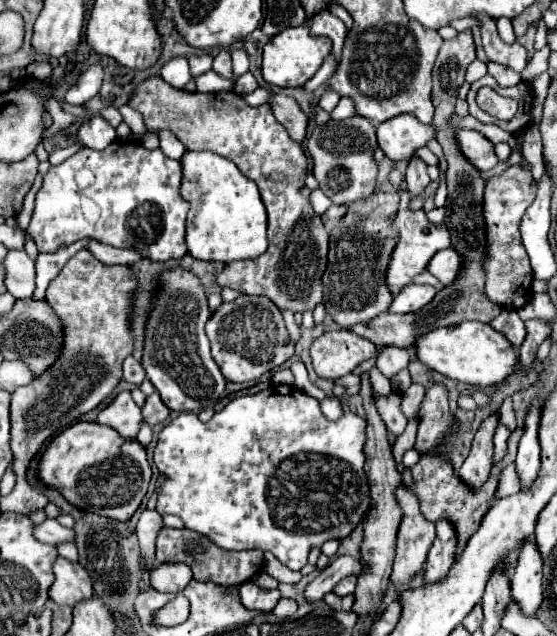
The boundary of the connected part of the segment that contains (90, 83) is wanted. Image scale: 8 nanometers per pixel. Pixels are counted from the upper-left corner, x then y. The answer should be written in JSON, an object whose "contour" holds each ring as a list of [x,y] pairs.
{"contour":[[[92,65],[86,73],[80,75],[78,83],[66,91],[62,103],[86,105],[94,95],[98,95],[100,85],[102,85],[102,77],[104,77],[102,65]]]}

